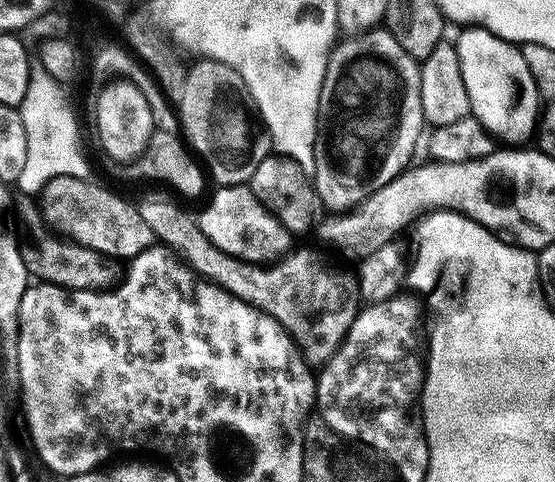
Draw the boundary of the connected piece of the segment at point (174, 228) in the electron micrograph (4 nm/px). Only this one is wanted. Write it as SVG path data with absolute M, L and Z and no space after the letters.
M172 199L139 200L140 216L150 225L153 236L172 248L197 275L225 287L232 295L253 303L260 311L273 315L295 337L297 346L306 352L309 364L323 365L344 339L356 315L362 309L357 280L344 271L335 271L312 251L293 250L271 264L245 263L215 247L200 232L200 224Z

